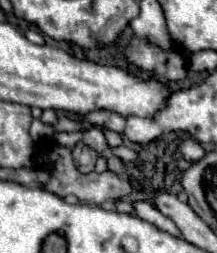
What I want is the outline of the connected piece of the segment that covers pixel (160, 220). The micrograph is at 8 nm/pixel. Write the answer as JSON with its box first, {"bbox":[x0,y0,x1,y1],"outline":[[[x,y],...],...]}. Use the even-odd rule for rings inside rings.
{"bbox":[132,200,180,236],"outline":[[[136,200],[132,206],[134,206],[136,214],[138,214],[142,220],[152,222],[156,228],[160,228],[160,230],[164,230],[164,232],[168,232],[168,234],[172,234],[172,236],[180,236],[180,230],[176,228],[176,224],[174,224],[168,216],[164,216],[160,210],[156,210],[156,206],[152,206],[150,202]]]}

